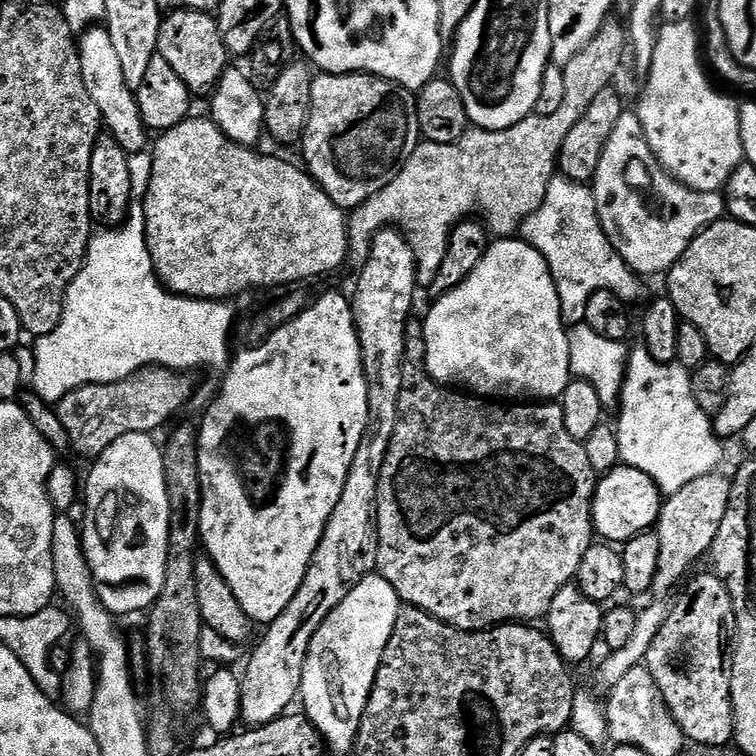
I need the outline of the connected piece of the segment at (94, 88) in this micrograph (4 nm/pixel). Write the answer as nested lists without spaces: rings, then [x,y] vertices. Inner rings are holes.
[[[93,26],[79,37],[80,61],[82,62],[82,82],[86,82],[86,90],[90,90],[90,98],[94,98],[94,106],[98,106],[103,127],[107,129],[118,146],[129,154],[136,154],[149,147],[150,136],[142,122],[142,114],[138,110],[136,93],[126,86],[126,74],[122,74],[122,65],[110,38],[107,27]]]

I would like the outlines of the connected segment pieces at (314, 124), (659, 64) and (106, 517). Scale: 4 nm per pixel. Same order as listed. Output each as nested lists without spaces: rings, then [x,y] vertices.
[[[320,74],[312,81],[310,118],[302,137],[303,167],[316,185],[345,210],[355,210],[359,204],[378,194],[406,166],[410,154],[421,144],[418,122],[417,93],[393,80],[367,74]]]
[[[669,20],[659,25],[654,46],[654,58],[643,81],[644,93],[640,96],[638,115],[646,142],[658,158],[658,162],[678,182],[699,192],[720,192],[728,183],[730,174],[739,164],[745,163],[744,139],[740,133],[740,108],[728,96],[712,89],[704,68],[700,65],[702,40],[692,20],[674,22]]]
[[[147,432],[118,438],[114,446],[95,457],[88,485],[82,488],[84,553],[97,582],[96,593],[108,612],[121,617],[151,609],[166,578],[170,498],[166,494],[164,453],[152,440]]]

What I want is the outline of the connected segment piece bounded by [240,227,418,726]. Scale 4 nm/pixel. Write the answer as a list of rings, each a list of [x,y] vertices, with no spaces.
[[[395,227],[386,228],[384,231],[378,233],[374,239],[372,239],[372,249],[368,255],[368,260],[359,269],[359,272],[360,281],[356,284],[356,297],[353,295],[350,303],[352,305],[352,315],[356,317],[356,332],[360,336],[360,353],[364,359],[364,377],[368,383],[368,425],[362,434],[362,442],[358,446],[358,454],[354,454],[354,462],[350,462],[350,474],[346,474],[346,486],[342,486],[342,498],[338,498],[338,506],[334,506],[334,514],[330,514],[330,518],[326,522],[326,530],[318,542],[316,553],[312,559],[312,564],[308,568],[306,578],[298,590],[298,594],[294,594],[294,602],[290,602],[290,606],[286,606],[286,610],[282,610],[280,617],[263,629],[264,637],[261,638],[260,645],[253,650],[252,657],[248,660],[248,669],[242,672],[242,679],[240,681],[240,719],[248,726],[274,722],[274,718],[285,715],[285,713],[291,709],[288,707],[290,707],[292,703],[297,703],[300,694],[300,683],[302,682],[302,670],[306,662],[306,654],[310,650],[310,642],[314,638],[318,626],[322,626],[322,622],[326,622],[326,618],[338,606],[338,602],[342,602],[342,598],[346,598],[349,588],[355,586],[363,576],[377,571],[376,559],[378,558],[378,538],[376,537],[376,495],[378,494],[378,482],[382,474],[382,466],[386,462],[386,454],[390,450],[390,438],[394,438],[394,426],[398,422],[398,398],[400,397],[400,391],[404,389],[404,370],[406,367],[406,359],[404,360],[404,340],[406,341],[406,337],[408,336],[408,321],[413,315],[412,299],[416,296],[416,288],[418,289],[416,259],[412,253],[411,246],[408,245],[408,237]]]

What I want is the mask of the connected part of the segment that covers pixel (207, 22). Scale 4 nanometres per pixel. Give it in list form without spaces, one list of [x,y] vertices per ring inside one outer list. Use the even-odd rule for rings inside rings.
[[[193,8],[169,11],[160,21],[160,47],[158,55],[170,62],[170,67],[191,90],[193,97],[207,97],[215,92],[222,74],[230,67],[228,48],[220,33],[220,21],[208,12]]]

